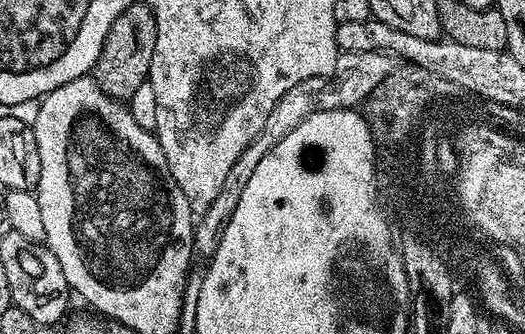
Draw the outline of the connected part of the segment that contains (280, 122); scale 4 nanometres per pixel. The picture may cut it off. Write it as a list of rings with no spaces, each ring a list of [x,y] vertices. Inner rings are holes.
[[[343,52],[340,60],[341,63],[334,69],[333,76],[308,78],[292,86],[292,90],[288,90],[288,94],[284,94],[284,98],[280,98],[276,106],[272,106],[272,114],[268,114],[260,134],[256,134],[256,138],[252,138],[244,154],[240,154],[236,162],[232,162],[232,170],[228,170],[227,176],[224,177],[224,186],[220,186],[220,194],[216,194],[218,200],[226,200],[226,204],[222,204],[226,212],[230,212],[230,208],[236,210],[240,194],[244,194],[244,186],[248,186],[252,173],[256,171],[256,165],[264,159],[264,154],[268,154],[268,150],[272,150],[272,146],[284,142],[284,138],[288,138],[288,134],[292,134],[292,130],[296,130],[296,126],[303,124],[313,112],[327,112],[333,108],[353,109],[355,106],[365,105],[367,96],[370,96],[372,90],[376,90],[376,86],[380,86],[380,82],[384,82],[384,78],[388,78],[388,74],[392,74],[396,67],[395,57],[389,56],[386,52]]]

